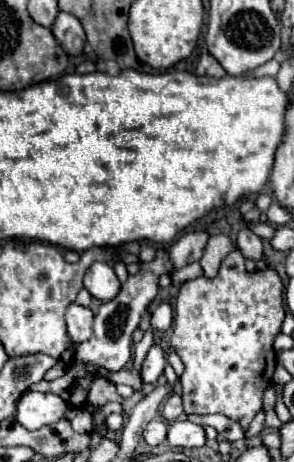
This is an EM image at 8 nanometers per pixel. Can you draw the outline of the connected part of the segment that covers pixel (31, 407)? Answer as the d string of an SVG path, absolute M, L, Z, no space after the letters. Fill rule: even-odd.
M28 391L16 407L16 421L26 429L38 429L64 417L66 401L54 393Z

